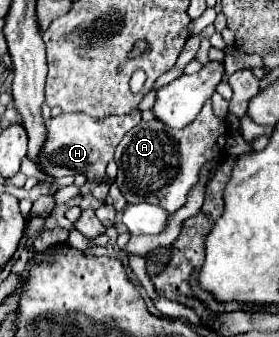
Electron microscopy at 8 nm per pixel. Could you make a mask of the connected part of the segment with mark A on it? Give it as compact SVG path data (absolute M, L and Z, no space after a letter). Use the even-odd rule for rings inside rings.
M206 102L196 120L184 128L170 128L160 120L140 122L126 132L116 148L114 162L118 164L118 176L114 182L128 204L148 202L176 212L186 204L190 190L198 184L202 166L214 164L212 172L216 174L222 156L226 156L228 134L226 120L214 114L210 102Z

